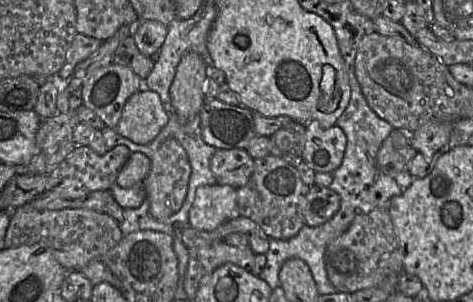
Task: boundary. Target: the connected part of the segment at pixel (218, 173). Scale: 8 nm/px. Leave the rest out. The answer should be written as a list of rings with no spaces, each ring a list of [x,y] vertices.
[[[218,149],[210,160],[210,169],[217,184],[235,189],[247,184],[253,167],[254,159],[246,149]]]

